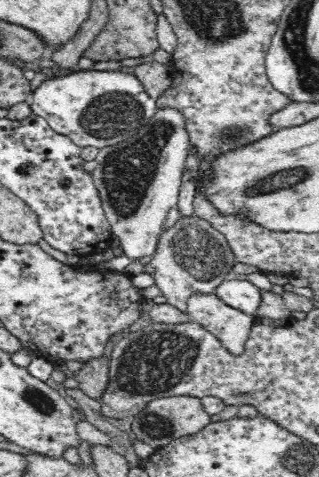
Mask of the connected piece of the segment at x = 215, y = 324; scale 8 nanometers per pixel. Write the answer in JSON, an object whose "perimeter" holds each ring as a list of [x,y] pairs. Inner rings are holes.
{"perimeter":[[[215,292],[191,293],[187,299],[187,314],[190,322],[203,325],[213,333],[224,347],[235,356],[243,353],[253,316],[226,305]]]}

